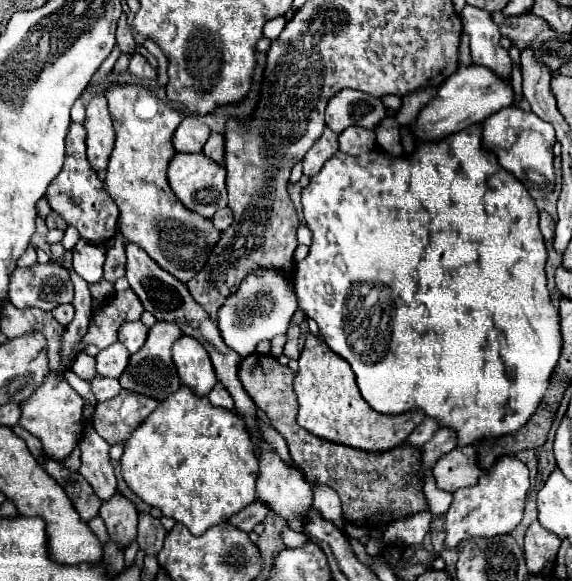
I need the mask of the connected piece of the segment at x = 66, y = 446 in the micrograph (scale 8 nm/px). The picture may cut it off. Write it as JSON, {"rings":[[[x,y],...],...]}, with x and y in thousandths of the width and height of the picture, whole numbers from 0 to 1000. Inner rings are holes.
{"rings":[[[87,645],[87,652],[80,652],[80,659],[66,666],[66,673],[59,673],[59,680],[45,687],[45,694],[35,697],[38,718],[31,731],[38,731],[45,742],[52,742],[59,752],[73,759],[77,780],[84,780],[98,793],[112,793],[126,780],[126,773],[133,769],[147,742],[143,697],[147,697],[147,687],[119,659]]]}

